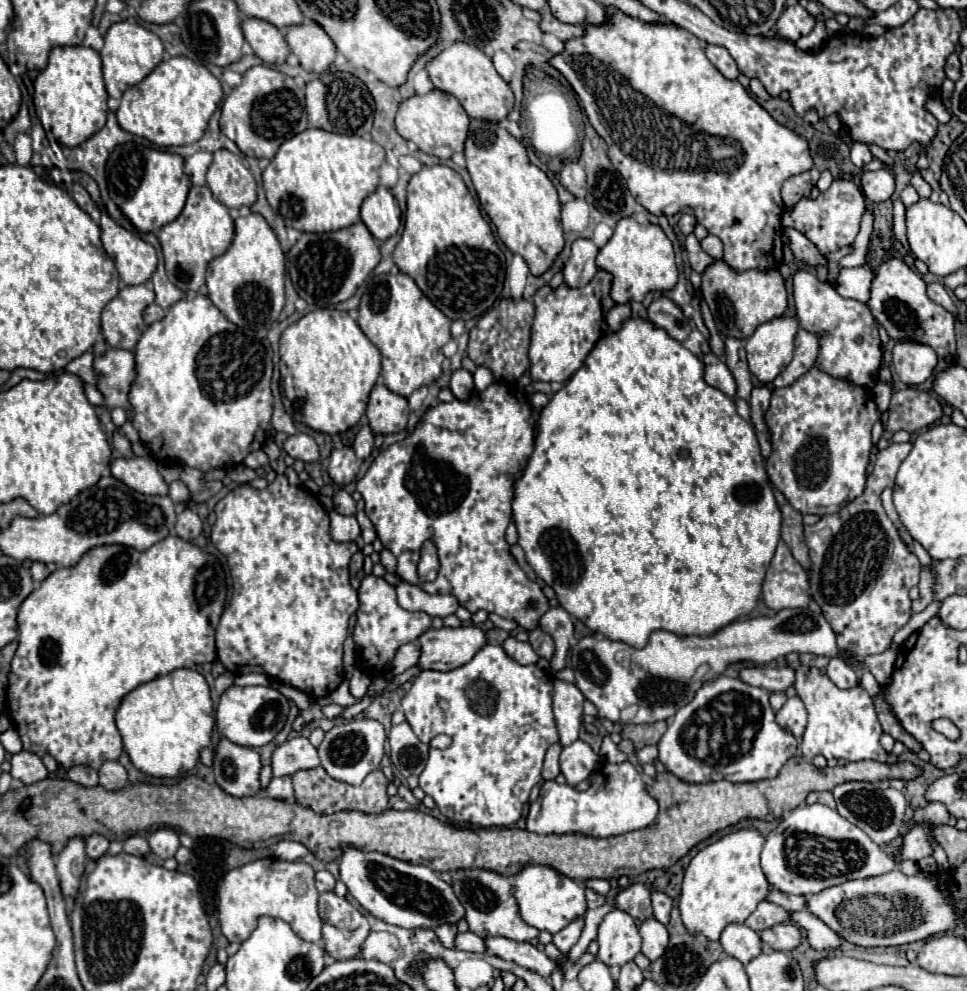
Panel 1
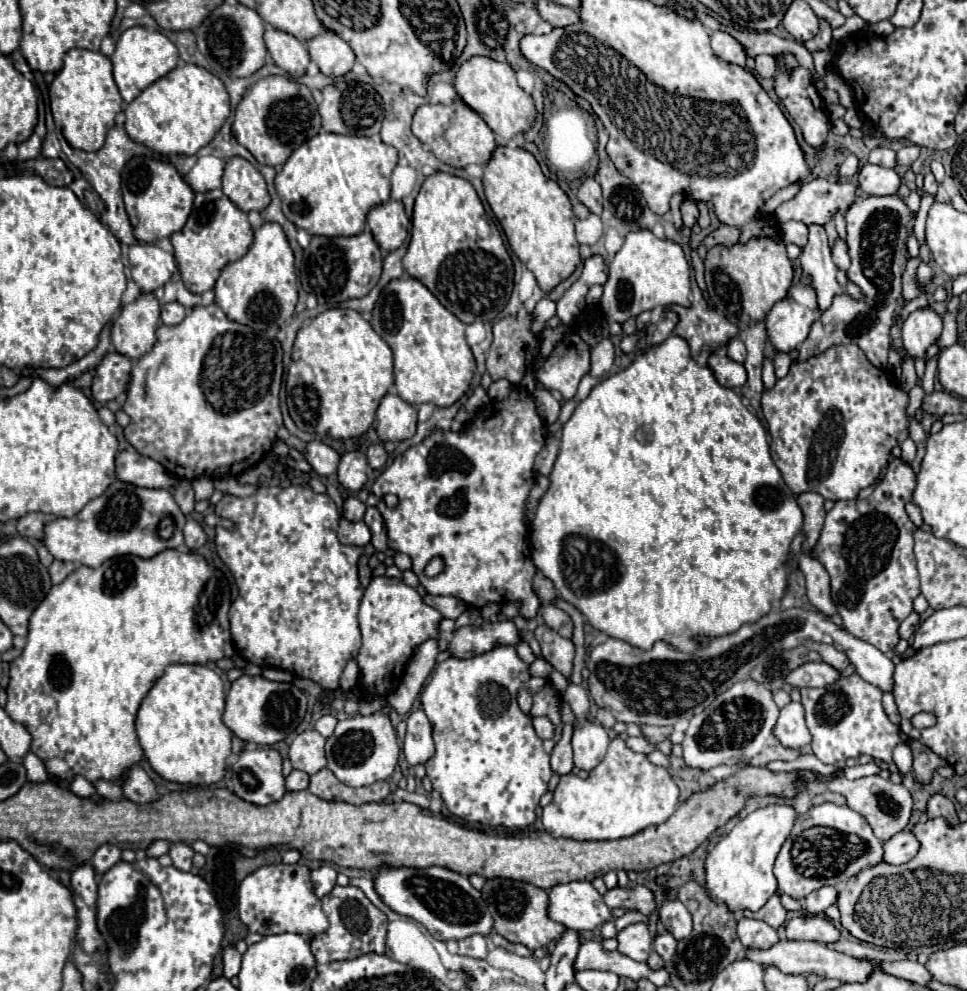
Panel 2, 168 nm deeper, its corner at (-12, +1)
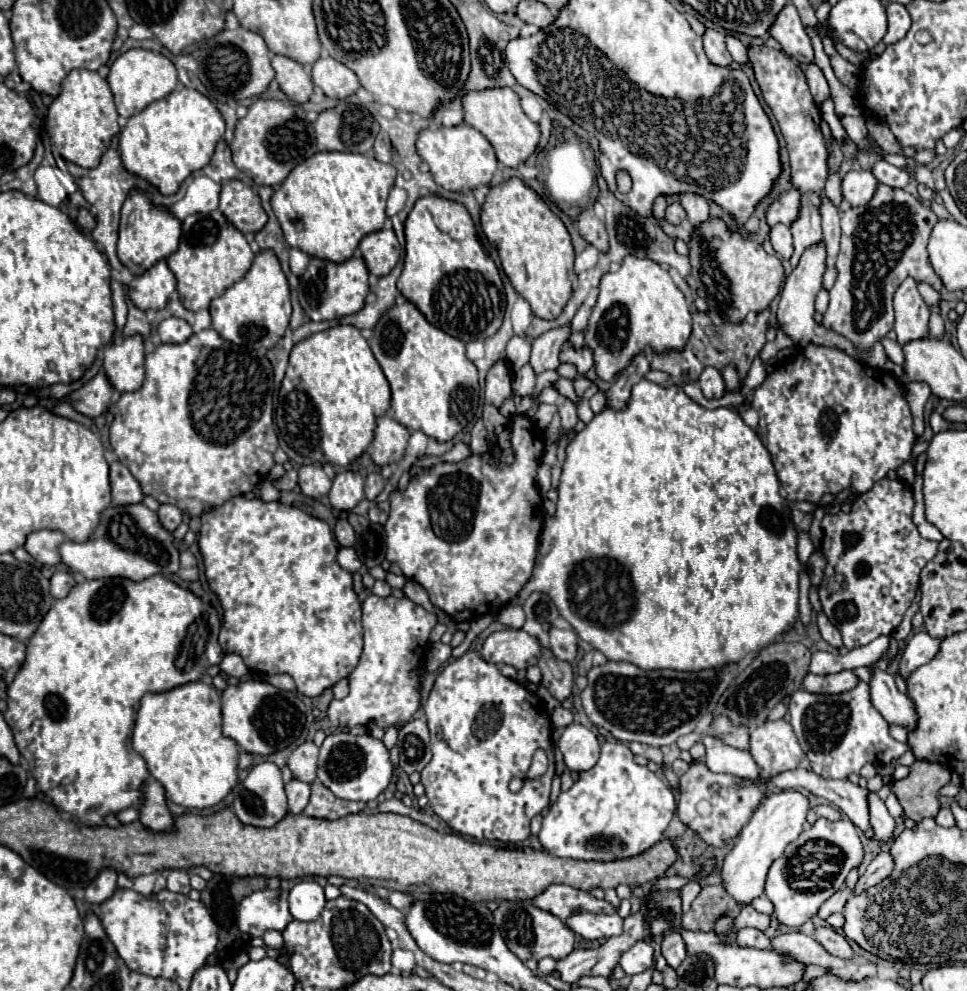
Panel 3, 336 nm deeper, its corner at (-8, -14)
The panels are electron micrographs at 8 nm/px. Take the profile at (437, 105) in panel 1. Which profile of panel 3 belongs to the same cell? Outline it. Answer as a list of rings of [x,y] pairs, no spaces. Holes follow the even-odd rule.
[[[465,123],[455,127],[439,127],[439,129],[427,127],[419,133],[415,147],[421,159],[429,165],[435,183],[447,191],[465,193],[467,189],[489,185],[497,169],[497,157],[491,143],[487,143],[487,139],[479,135],[479,131],[475,131],[473,127],[467,127]]]

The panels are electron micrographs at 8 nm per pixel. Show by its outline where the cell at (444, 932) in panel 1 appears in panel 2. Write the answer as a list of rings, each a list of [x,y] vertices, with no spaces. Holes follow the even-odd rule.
[[[469,936],[467,940],[459,942],[459,954],[485,960],[487,958],[487,938],[483,936]]]

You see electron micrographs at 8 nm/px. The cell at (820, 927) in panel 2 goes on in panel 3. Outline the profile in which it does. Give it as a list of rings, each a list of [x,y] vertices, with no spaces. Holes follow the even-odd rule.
[[[819,927],[819,929],[815,929],[815,935],[813,935],[813,937],[815,937],[817,943],[823,945],[823,949],[825,949],[827,953],[837,955],[837,957],[841,957],[841,959],[853,957],[853,951],[851,951],[847,939],[845,939],[843,935],[839,935],[833,927]]]

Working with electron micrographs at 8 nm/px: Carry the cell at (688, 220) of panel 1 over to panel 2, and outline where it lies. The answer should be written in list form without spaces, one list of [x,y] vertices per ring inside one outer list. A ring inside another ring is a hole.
[[[683,200],[683,202],[681,202],[681,216],[683,216],[683,224],[691,228],[691,226],[697,222],[697,218],[699,218],[699,210],[697,210],[695,202]]]

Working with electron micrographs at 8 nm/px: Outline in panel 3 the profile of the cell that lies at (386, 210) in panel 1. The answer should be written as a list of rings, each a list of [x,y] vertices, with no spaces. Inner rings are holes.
[[[381,229],[365,235],[359,243],[359,249],[369,267],[369,273],[377,277],[387,275],[401,257],[401,245],[393,229]]]

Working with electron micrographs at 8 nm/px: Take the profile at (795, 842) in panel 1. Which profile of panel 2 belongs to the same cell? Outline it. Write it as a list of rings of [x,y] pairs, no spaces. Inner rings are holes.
[[[831,802],[809,808],[797,822],[791,838],[785,840],[775,860],[775,878],[779,892],[795,900],[803,900],[809,892],[823,886],[841,886],[867,866],[879,864],[883,858],[883,842],[875,838],[867,820],[849,806]]]

